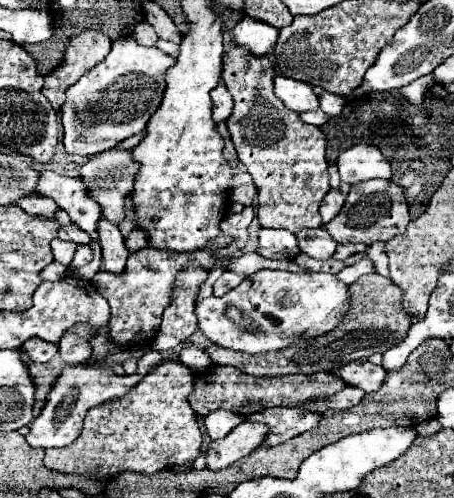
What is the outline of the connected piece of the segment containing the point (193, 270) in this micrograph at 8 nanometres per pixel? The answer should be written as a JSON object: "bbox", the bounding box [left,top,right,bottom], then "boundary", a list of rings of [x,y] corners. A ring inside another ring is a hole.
{"bbox":[153,264,207,352],"boundary":[[[189,264],[185,272],[181,272],[177,284],[173,286],[173,304],[165,310],[161,332],[157,334],[153,348],[159,352],[169,352],[195,332],[195,296],[205,280],[207,272],[199,264]]]}

